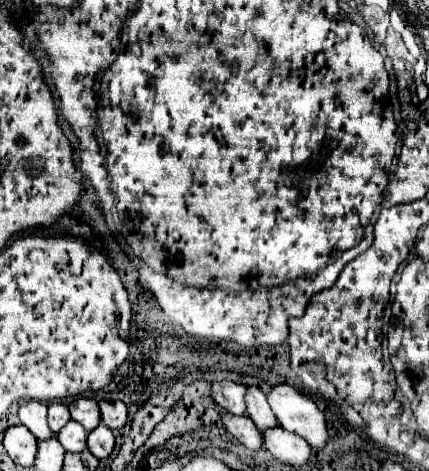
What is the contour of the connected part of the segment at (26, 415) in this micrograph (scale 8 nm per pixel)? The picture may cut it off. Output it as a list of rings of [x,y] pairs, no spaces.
[[[27,402],[19,408],[19,418],[21,424],[27,426],[27,430],[39,440],[49,440],[53,438],[53,432],[47,424],[47,404],[45,402]]]

